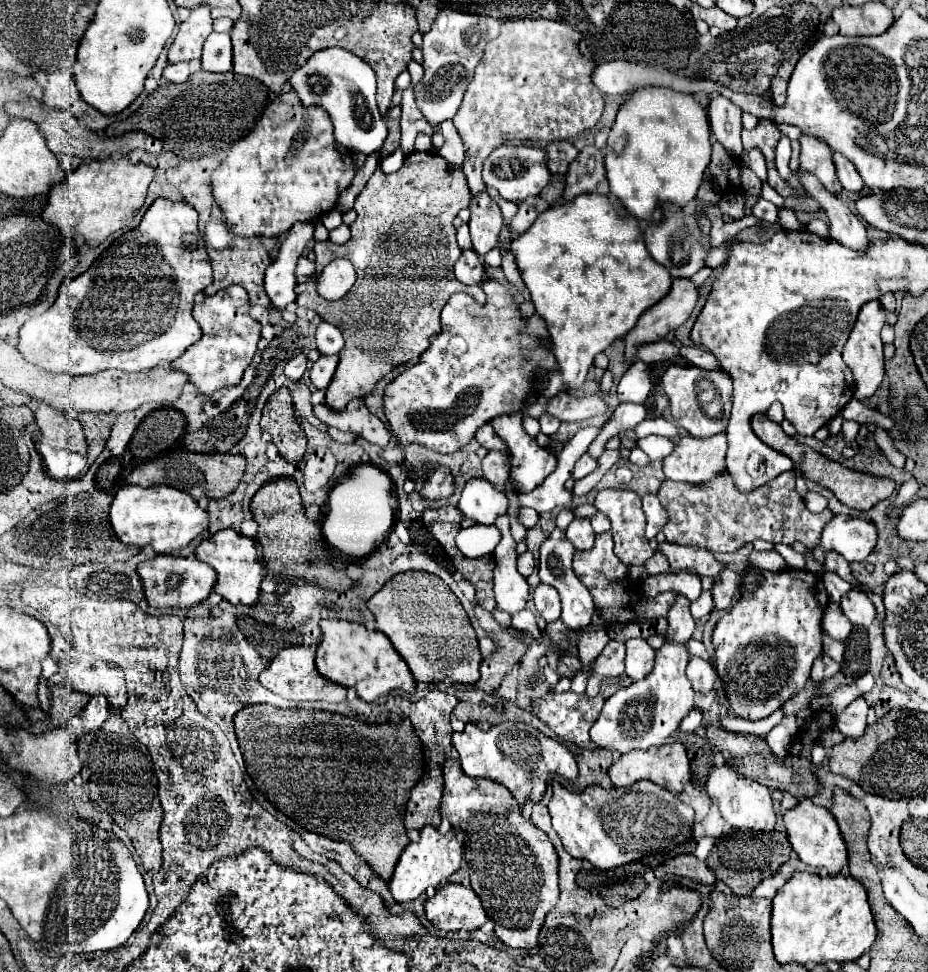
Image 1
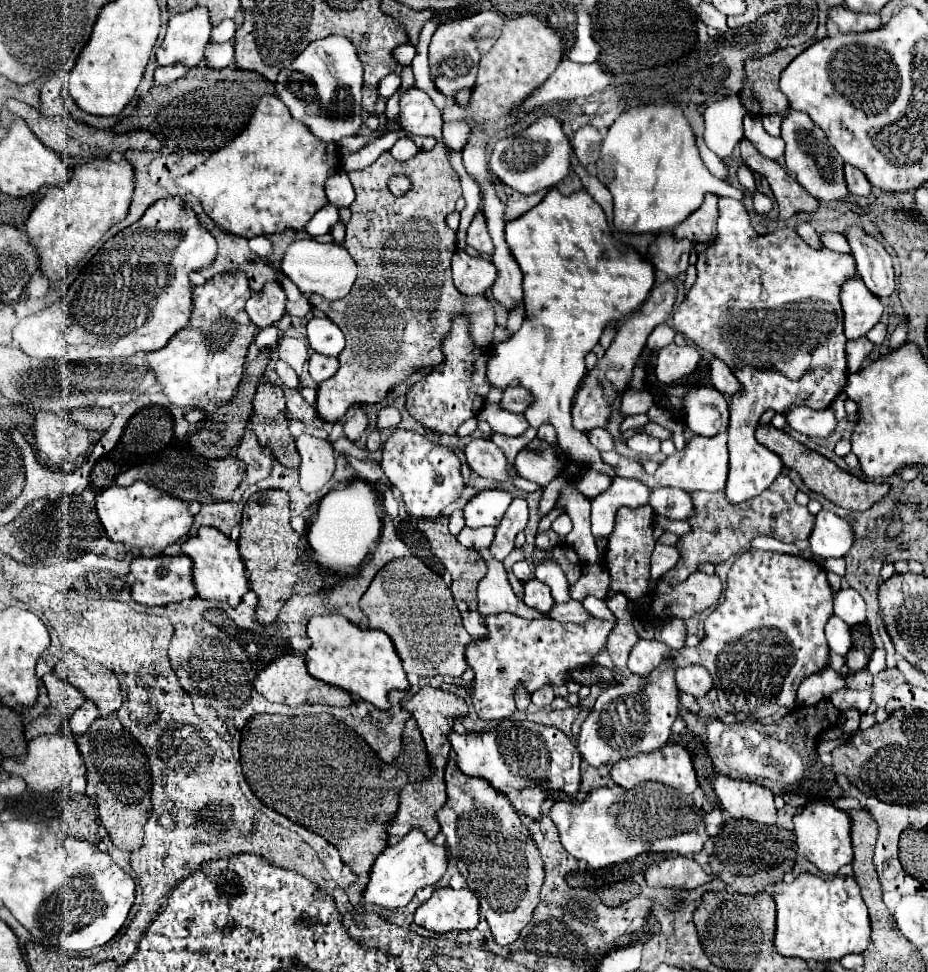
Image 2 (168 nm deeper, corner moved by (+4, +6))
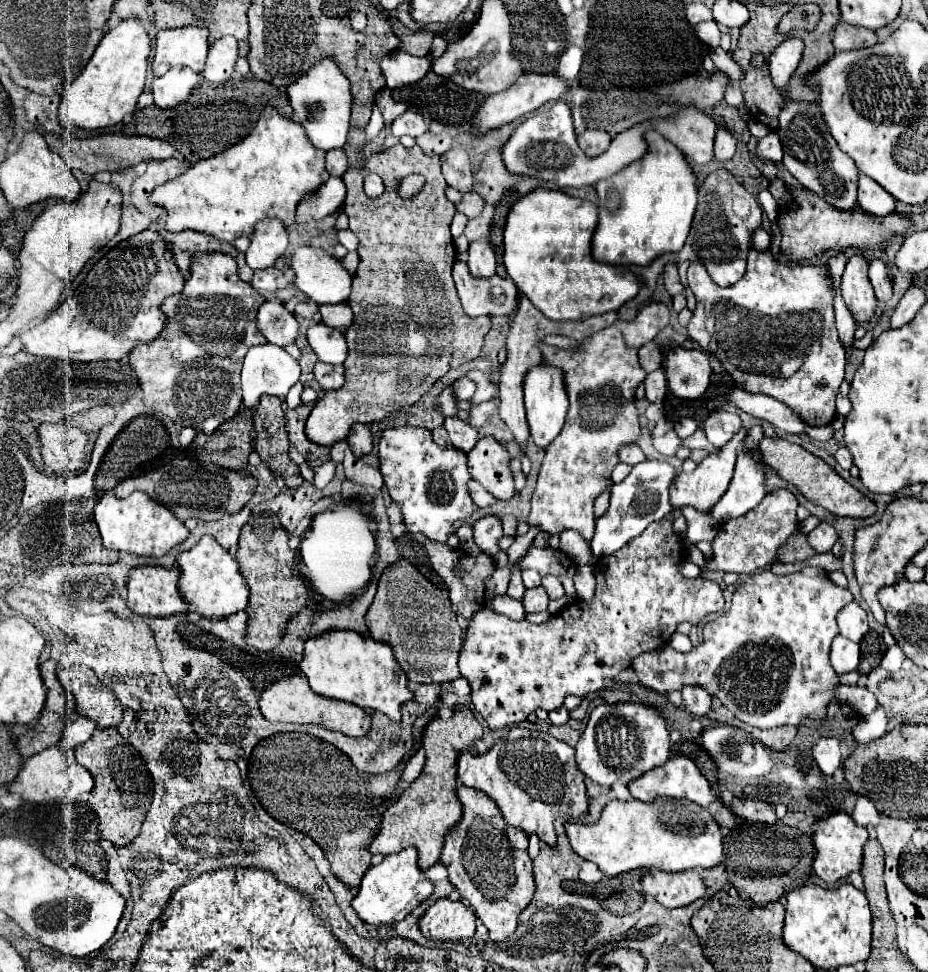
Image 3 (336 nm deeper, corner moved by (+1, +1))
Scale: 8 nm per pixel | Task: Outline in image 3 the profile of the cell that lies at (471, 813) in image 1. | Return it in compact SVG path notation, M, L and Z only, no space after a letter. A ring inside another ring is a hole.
M457 786L457 796L463 804L463 818L445 838L441 862L461 900L469 904L475 916L485 924L489 938L499 942L515 932L517 918L535 892L533 866L527 854L527 834L507 826L495 802L483 792Z

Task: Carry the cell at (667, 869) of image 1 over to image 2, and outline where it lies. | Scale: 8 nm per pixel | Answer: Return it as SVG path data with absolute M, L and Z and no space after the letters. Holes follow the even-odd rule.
M668 857L656 865L650 865L644 873L648 885L696 889L710 881L710 875L692 857Z

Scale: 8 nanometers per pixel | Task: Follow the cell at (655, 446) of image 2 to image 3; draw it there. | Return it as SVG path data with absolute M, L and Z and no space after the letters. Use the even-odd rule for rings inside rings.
M669 430L667 434L655 438L653 446L665 456L673 456L677 452L677 448L679 448L679 436L675 434L675 430Z

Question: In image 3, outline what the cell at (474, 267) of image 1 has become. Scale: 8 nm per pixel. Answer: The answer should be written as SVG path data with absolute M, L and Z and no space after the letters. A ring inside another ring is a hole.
M455 262L453 280L469 316L509 316L517 312L519 290L511 278L473 278L465 262Z

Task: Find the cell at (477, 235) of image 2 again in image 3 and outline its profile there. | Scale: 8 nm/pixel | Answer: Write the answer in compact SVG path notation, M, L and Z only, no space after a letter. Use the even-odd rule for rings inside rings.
M487 240L471 242L469 258L467 258L469 272L475 278L491 278L495 276L495 252Z

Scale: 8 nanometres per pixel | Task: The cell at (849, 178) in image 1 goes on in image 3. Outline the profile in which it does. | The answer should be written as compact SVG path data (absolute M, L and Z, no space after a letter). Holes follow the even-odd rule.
M859 174L859 206L875 216L885 216L895 210L895 198L887 194L875 180Z

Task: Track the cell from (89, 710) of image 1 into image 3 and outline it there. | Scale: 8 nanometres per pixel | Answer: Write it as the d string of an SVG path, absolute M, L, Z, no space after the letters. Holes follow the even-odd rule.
M77 718L77 720L73 720L73 722L65 728L63 738L61 738L61 742L59 742L61 752L71 752L77 744L83 744L83 742L93 734L95 728L97 728L97 724L91 722L91 720L87 720L87 718Z

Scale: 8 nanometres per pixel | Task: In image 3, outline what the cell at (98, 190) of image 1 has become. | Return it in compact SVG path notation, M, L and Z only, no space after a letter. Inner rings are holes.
M91 182L89 190L77 202L57 202L49 206L25 234L19 252L19 286L11 306L11 338L21 326L35 318L45 318L59 306L59 298L67 284L83 270L83 266L107 246L119 232L121 192L113 184Z

